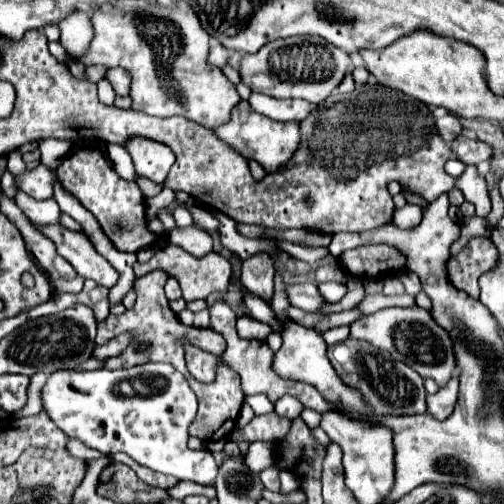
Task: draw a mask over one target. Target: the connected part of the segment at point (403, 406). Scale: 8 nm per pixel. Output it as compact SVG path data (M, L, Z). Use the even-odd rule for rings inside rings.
M348 338L340 344L334 344L328 348L328 358L340 374L340 380L346 386L352 386L364 394L364 402L376 410L376 414L384 416L412 416L426 412L426 390L424 380L420 374L416 374L410 366L406 366L400 360L394 360L390 352L372 346L364 340Z

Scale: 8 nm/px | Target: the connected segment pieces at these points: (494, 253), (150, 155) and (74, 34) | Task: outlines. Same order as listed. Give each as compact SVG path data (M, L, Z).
M472 238L472 240L468 242L468 246L466 246L456 258L450 258L450 260L448 260L448 278L450 278L450 282L452 282L458 290L466 292L466 294L472 296L472 298L478 298L478 296L480 296L478 278L480 278L484 272L488 272L490 268L494 268L496 262L498 262L498 250L496 250L496 246L492 244L492 240L490 240L490 238Z
M132 138L126 144L126 150L132 156L136 172L142 178L148 178L156 184L164 184L174 164L174 154L166 144L152 142L148 138Z
M74 10L60 26L60 44L68 50L72 58L80 58L92 40L92 24L90 24L90 12L86 10Z

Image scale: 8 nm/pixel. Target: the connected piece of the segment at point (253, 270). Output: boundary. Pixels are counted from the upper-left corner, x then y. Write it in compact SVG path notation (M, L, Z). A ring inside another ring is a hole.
M258 252L242 262L240 282L252 294L270 300L274 294L274 266L266 252Z

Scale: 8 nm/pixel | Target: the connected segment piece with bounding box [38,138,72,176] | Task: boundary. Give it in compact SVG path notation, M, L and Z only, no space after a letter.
M54 138L42 140L42 142L38 144L40 164L50 166L50 170L52 170L54 176L56 176L56 170L58 170L58 166L60 166L60 162L68 156L70 146L72 146L72 142L66 142L66 140L54 140Z

